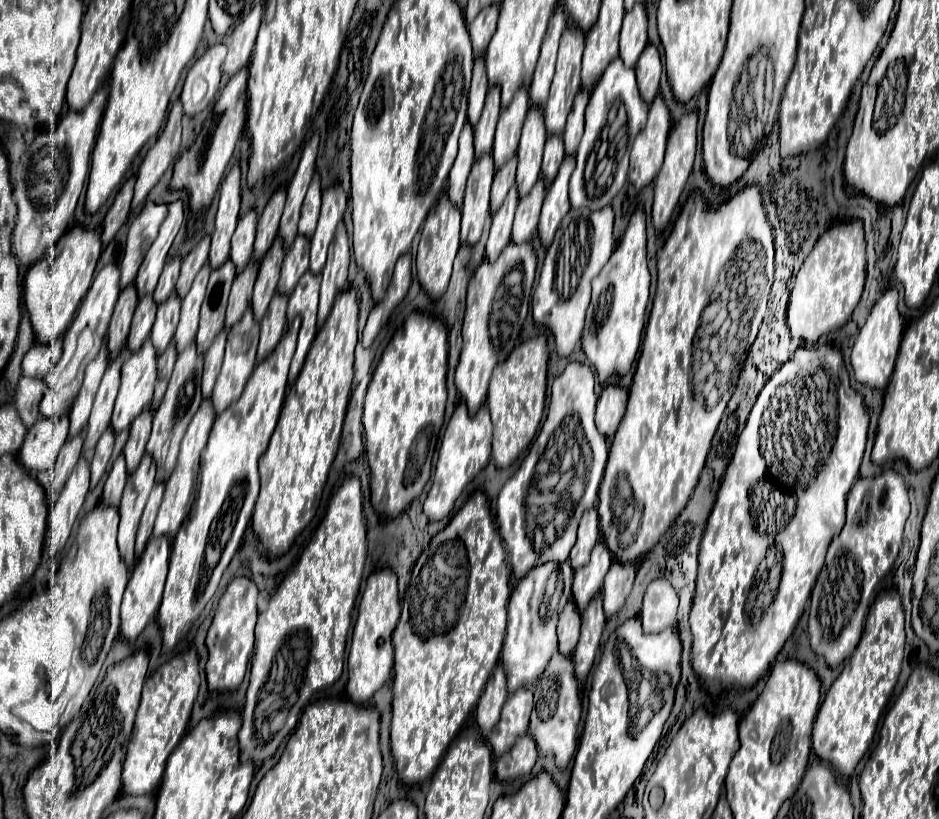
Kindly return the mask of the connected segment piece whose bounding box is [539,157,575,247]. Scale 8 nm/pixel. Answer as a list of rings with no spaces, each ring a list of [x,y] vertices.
[[[565,157],[557,179],[553,181],[545,195],[545,205],[539,219],[539,239],[543,247],[549,247],[553,243],[561,219],[569,213],[569,177],[573,173],[573,161],[575,157]]]

